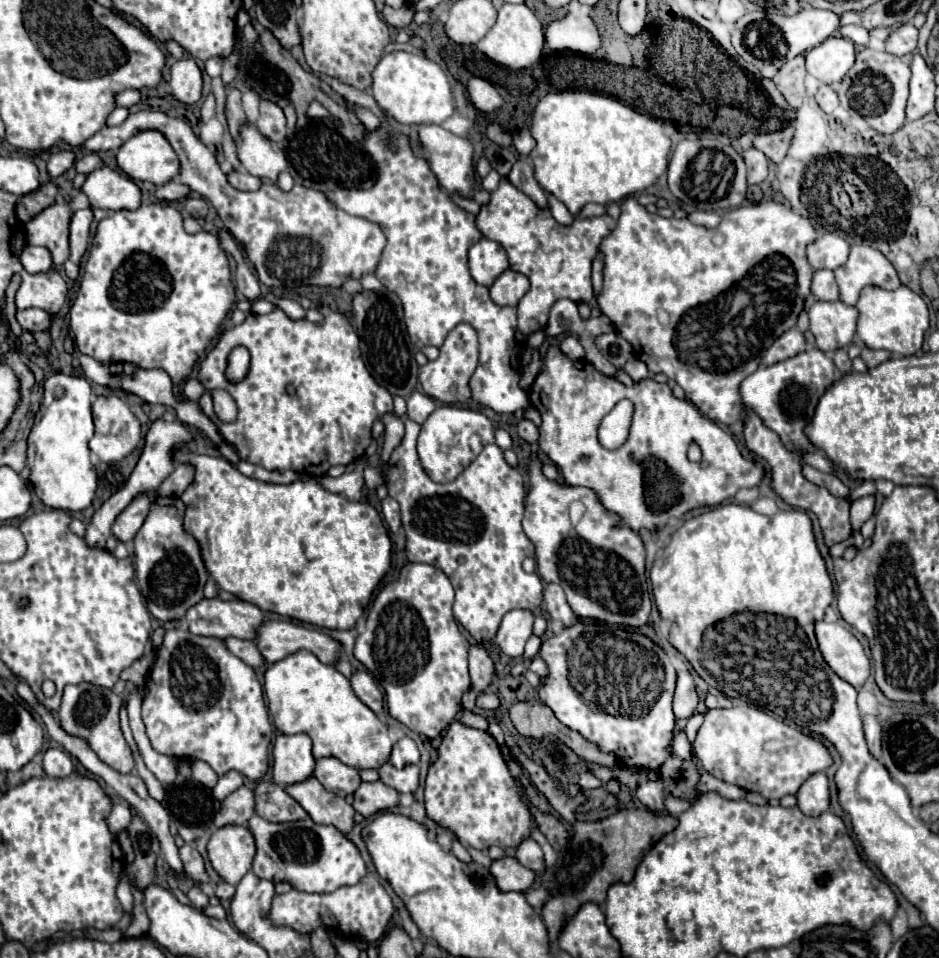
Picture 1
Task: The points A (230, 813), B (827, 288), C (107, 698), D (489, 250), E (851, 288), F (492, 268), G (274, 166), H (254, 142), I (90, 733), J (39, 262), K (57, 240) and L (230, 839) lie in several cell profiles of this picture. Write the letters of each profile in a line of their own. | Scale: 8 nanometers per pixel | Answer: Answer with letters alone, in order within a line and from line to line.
A
B
C I
D F
E
G H
J
K
L

